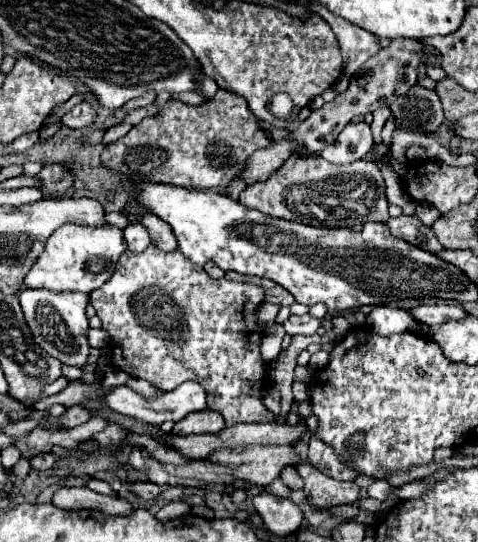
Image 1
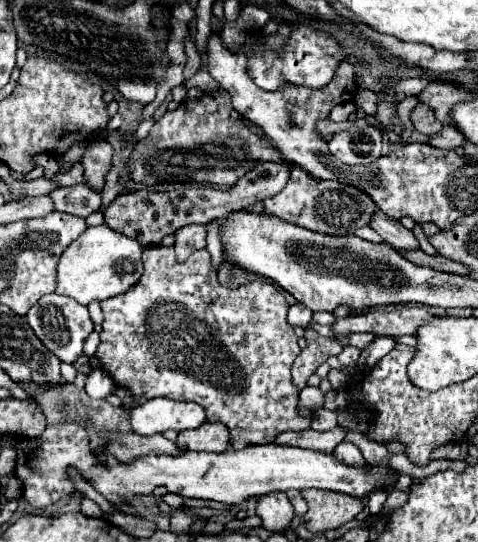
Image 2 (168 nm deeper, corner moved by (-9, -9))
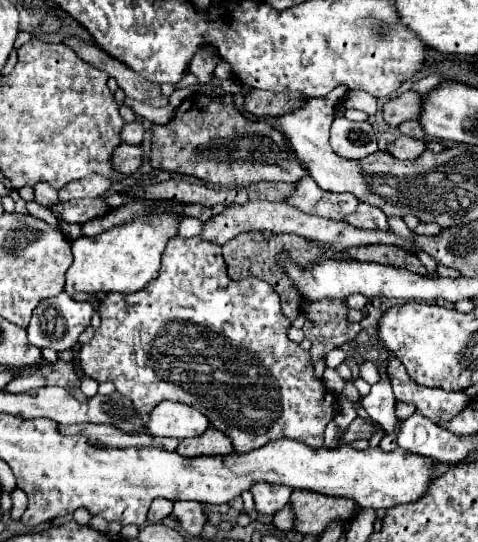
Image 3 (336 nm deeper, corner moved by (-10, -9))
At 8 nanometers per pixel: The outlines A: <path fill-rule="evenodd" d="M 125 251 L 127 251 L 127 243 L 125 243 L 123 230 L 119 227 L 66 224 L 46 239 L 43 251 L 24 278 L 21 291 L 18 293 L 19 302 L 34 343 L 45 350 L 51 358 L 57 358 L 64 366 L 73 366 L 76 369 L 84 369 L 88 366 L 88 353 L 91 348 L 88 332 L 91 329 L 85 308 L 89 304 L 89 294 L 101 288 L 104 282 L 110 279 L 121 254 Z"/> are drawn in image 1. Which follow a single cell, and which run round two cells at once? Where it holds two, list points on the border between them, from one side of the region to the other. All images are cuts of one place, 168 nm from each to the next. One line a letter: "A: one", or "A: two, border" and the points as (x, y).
A: two, border (21, 290), (43, 288), (56, 293), (78, 291), (88, 295)

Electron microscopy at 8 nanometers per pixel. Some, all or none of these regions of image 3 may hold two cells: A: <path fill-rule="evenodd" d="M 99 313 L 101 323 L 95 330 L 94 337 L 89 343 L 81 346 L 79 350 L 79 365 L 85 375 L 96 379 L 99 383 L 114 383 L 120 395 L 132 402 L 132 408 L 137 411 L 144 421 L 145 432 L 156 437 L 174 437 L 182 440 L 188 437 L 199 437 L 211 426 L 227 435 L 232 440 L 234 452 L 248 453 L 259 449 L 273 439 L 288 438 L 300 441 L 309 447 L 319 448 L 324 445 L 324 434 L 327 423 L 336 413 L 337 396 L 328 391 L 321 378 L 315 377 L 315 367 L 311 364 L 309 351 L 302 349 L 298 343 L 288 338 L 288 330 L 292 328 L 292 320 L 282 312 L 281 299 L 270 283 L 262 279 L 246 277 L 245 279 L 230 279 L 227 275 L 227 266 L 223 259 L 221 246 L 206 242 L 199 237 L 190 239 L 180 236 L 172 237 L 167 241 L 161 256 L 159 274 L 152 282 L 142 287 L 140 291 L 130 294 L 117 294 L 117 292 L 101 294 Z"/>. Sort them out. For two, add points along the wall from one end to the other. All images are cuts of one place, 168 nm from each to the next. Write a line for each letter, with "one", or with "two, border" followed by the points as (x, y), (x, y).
A: two, border (145, 417), (162, 400), (167, 399), (197, 408), (210, 425)

